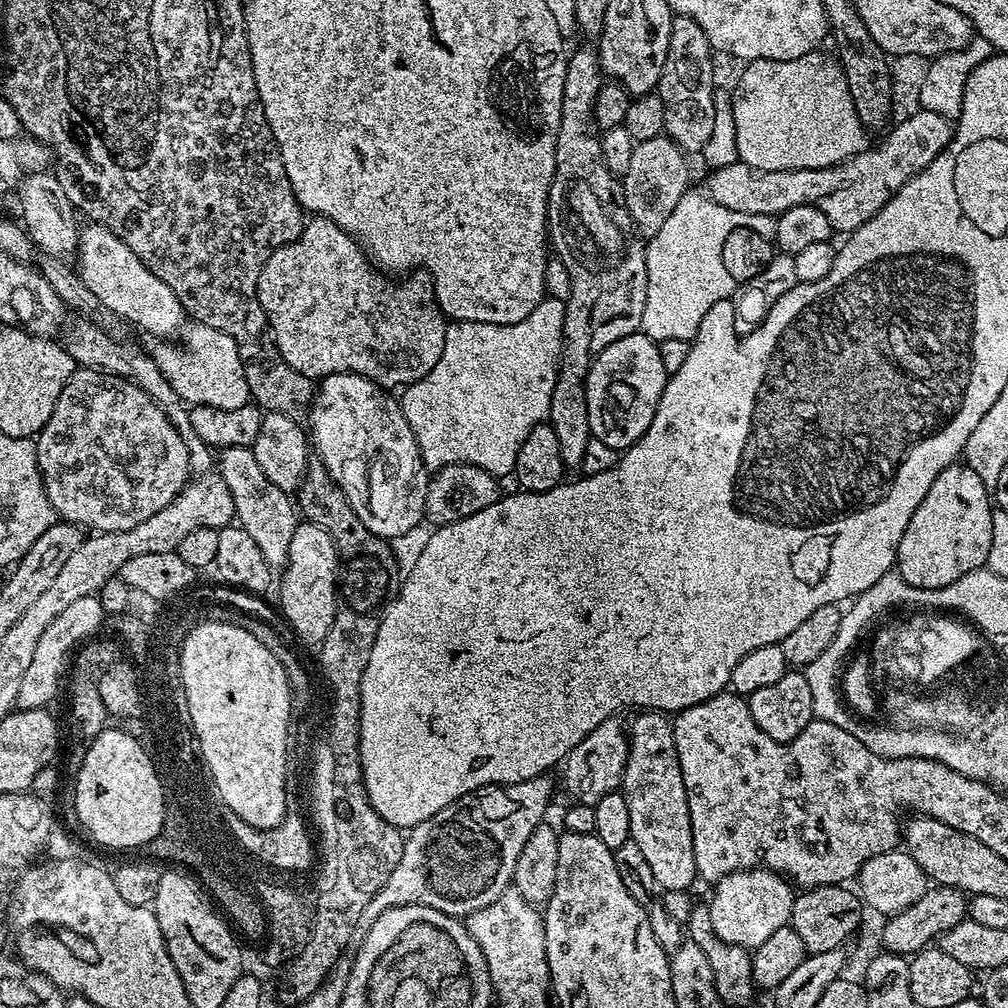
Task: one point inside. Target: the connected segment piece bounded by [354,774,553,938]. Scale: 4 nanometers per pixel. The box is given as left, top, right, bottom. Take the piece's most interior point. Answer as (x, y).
(458, 862)

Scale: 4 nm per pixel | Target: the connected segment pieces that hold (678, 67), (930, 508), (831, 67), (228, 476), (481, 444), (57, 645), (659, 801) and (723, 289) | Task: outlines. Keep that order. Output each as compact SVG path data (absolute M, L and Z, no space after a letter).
M675 15L670 26L670 50L666 50L666 66L662 66L658 95L665 104L664 132L686 154L703 153L714 127L712 92L718 80L712 73L714 53L702 26L692 18Z
M963 462L951 464L934 478L934 486L926 490L926 498L914 510L914 518L898 542L895 571L910 586L919 588L950 586L966 574L981 571L990 551L993 509L993 497L982 478Z
M817 50L797 60L750 60L741 67L744 69L741 70L740 77L736 80L736 88L731 89L732 129L736 139L736 155L739 163L758 170L814 170L815 168L832 167L842 163L869 147L869 133L854 110L854 102L850 98L844 67L840 65L840 61L835 55L823 56L822 53L823 51Z
M230 447L223 449L218 456L218 474L226 482L231 497L235 504L235 519L253 538L258 545L258 550L266 558L266 562L273 570L280 570L288 562L290 541L294 530L300 523L295 503L290 502L291 497L274 486L266 478L262 466L254 457L251 448Z
M548 296L538 307L530 310L530 314L526 314L526 318L522 318L522 322L487 324L486 322L457 320L448 324L446 342L442 346L442 358L438 358L438 362L434 362L434 370L430 370L430 374L426 374L418 382L407 385L399 397L400 409L402 414L406 414L406 422L410 424L410 430L418 444L425 468L435 470L451 464L473 464L497 478L511 477L515 473L518 450L522 450L522 442L526 442L526 437L530 435L530 430L534 430L534 426L545 423L548 418L550 398L554 394L556 372L560 369L560 345L564 342L564 319L566 318L564 306L565 301Z
M99 595L78 598L78 602L70 602L70 606L66 606L66 610L62 610L62 614L58 614L58 618L50 622L50 626L46 626L42 638L38 638L38 650L34 650L34 658L26 670L26 678L22 678L22 690L18 690L16 703L20 708L48 708L51 705L51 700L60 688L60 675L64 672L64 663L67 660L69 663L77 645L99 633L96 631L99 630L100 623L106 620L106 613L98 612L98 605Z
M651 710L641 711L626 728L628 738L628 757L624 770L622 791L626 798L626 810L630 810L630 838L642 850L650 874L654 874L657 889L669 892L682 890L688 892L692 883L697 883L696 863L694 862L692 827L688 799L682 782L682 770L678 766L678 750L674 746L672 720L665 713Z
M685 192L662 230L646 244L648 289L640 331L657 342L670 338L691 342L710 306L729 299L737 291L737 281L732 280L730 274L726 274L726 266L722 266L722 242L726 242L726 234L735 228L751 228L762 220L758 214L726 210L726 206L718 206L711 196L700 192Z

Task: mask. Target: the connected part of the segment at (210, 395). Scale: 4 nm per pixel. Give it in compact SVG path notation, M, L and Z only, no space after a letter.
M192 322L185 327L181 338L182 347L174 346L172 342L158 342L150 350L159 372L180 396L181 401L192 406L208 405L222 410L238 409L251 401L244 363L237 344L229 335L205 324Z

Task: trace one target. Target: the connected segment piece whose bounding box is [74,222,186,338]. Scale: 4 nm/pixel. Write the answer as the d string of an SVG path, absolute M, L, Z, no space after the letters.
M91 222L85 223L85 225L85 228L83 225L78 232L74 260L75 263L80 263L78 275L91 294L98 298L106 311L112 311L114 315L129 325L137 324L142 331L149 332L152 336L158 336L154 338L172 338L177 331L176 336L185 327L186 313L178 302L174 290L170 290L170 286L166 286L166 282L162 282L162 278L154 278L154 274L150 274L150 270L146 270L146 266L140 261L138 254L134 254L134 250L130 250L130 246L126 246L126 242L122 242L122 238L118 238L109 228Z

